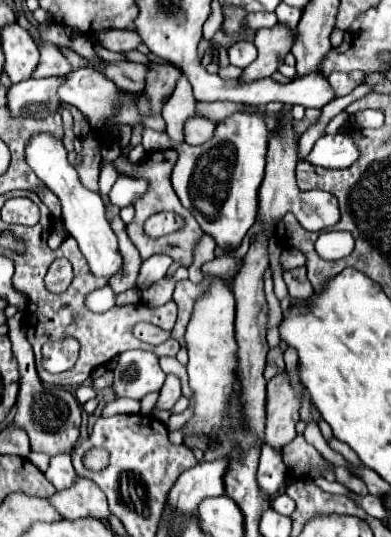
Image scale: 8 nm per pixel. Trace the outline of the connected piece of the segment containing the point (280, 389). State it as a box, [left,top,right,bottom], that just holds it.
[265,373,301,449]

